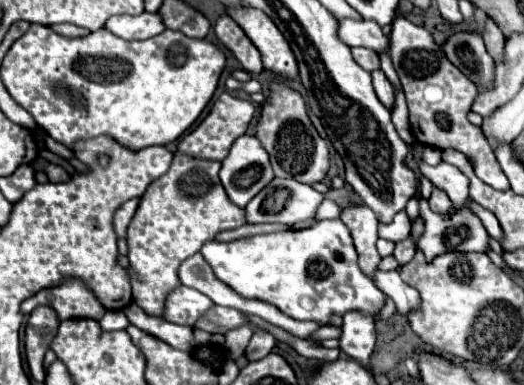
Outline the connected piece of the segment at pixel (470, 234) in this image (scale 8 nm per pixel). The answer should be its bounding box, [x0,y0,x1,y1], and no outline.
[418,197,490,259]

